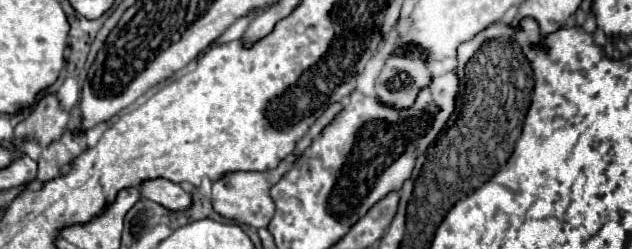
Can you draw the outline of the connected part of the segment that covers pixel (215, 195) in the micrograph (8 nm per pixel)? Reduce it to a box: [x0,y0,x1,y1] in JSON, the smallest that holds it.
[212,155,296,229]

